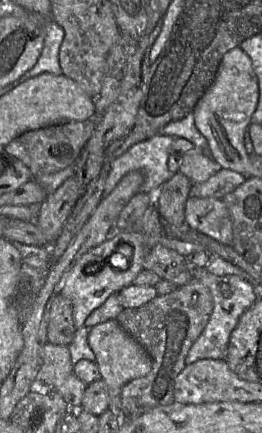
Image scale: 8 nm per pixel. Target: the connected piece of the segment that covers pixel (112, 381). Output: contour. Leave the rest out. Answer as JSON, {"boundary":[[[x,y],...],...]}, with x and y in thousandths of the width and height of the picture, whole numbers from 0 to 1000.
{"boundary":[[[443,737],[347,755],[336,792],[363,820],[382,873],[408,889],[416,947],[458,961],[466,894],[511,875],[565,866],[580,852],[580,829],[557,806],[466,760]]]}

